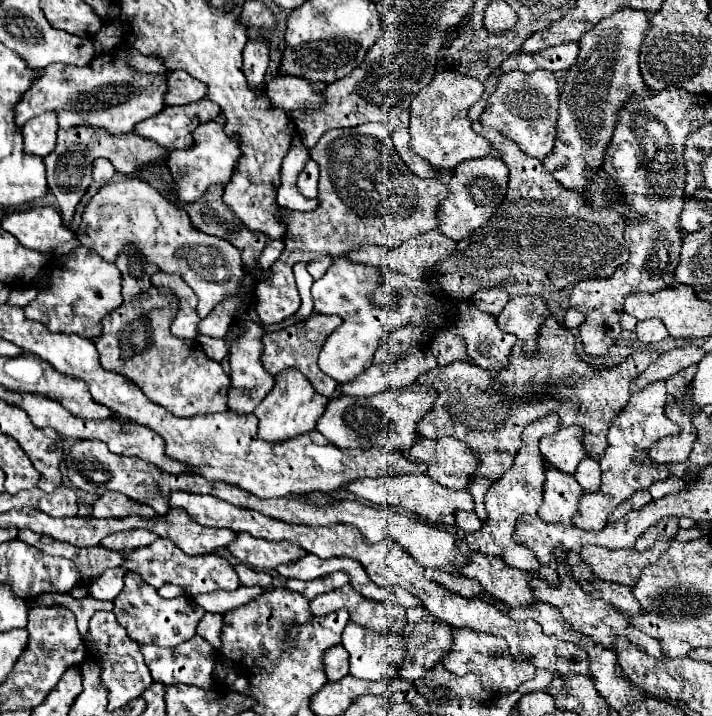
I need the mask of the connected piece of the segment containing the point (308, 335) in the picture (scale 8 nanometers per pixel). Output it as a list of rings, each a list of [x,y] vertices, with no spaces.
[[[314,313],[310,315],[308,319],[300,321],[300,323],[294,323],[282,331],[274,331],[274,333],[268,333],[264,335],[264,355],[262,355],[262,363],[266,367],[266,371],[270,371],[272,375],[278,375],[282,373],[284,369],[298,369],[300,373],[306,375],[306,379],[312,383],[312,387],[324,395],[324,397],[330,397],[336,389],[336,381],[330,379],[328,375],[320,373],[316,361],[318,361],[318,353],[326,341],[326,337],[336,329],[340,327],[342,319],[338,315],[320,315],[320,313]]]

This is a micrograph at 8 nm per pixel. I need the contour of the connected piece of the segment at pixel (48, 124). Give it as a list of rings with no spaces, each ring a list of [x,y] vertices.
[[[48,111],[32,117],[22,129],[26,153],[46,157],[56,147],[56,131],[58,131],[56,111]]]

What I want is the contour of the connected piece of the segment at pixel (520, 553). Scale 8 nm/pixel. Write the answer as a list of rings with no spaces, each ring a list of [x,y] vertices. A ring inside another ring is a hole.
[[[546,415],[546,417],[536,419],[524,427],[522,447],[514,459],[514,465],[486,493],[488,521],[482,525],[482,529],[478,533],[466,535],[466,541],[472,551],[484,553],[484,555],[500,555],[504,559],[504,563],[508,563],[510,567],[522,569],[522,571],[536,571],[536,567],[540,567],[540,563],[536,561],[532,551],[528,551],[528,547],[518,545],[512,539],[512,535],[516,529],[516,519],[520,519],[522,515],[536,515],[536,511],[540,507],[540,499],[544,495],[542,485],[544,485],[546,467],[544,467],[544,457],[538,449],[538,441],[546,435],[556,433],[556,431],[560,431],[558,415]]]

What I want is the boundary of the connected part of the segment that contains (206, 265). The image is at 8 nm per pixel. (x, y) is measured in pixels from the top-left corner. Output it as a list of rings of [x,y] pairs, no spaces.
[[[136,175],[120,183],[110,183],[100,189],[88,203],[82,215],[82,225],[76,231],[82,245],[94,249],[100,257],[114,261],[122,247],[138,247],[146,259],[166,273],[180,273],[198,295],[198,317],[204,319],[218,303],[240,291],[244,267],[240,267],[240,251],[226,239],[202,235],[196,231],[188,215],[174,203],[168,203],[156,189]]]

